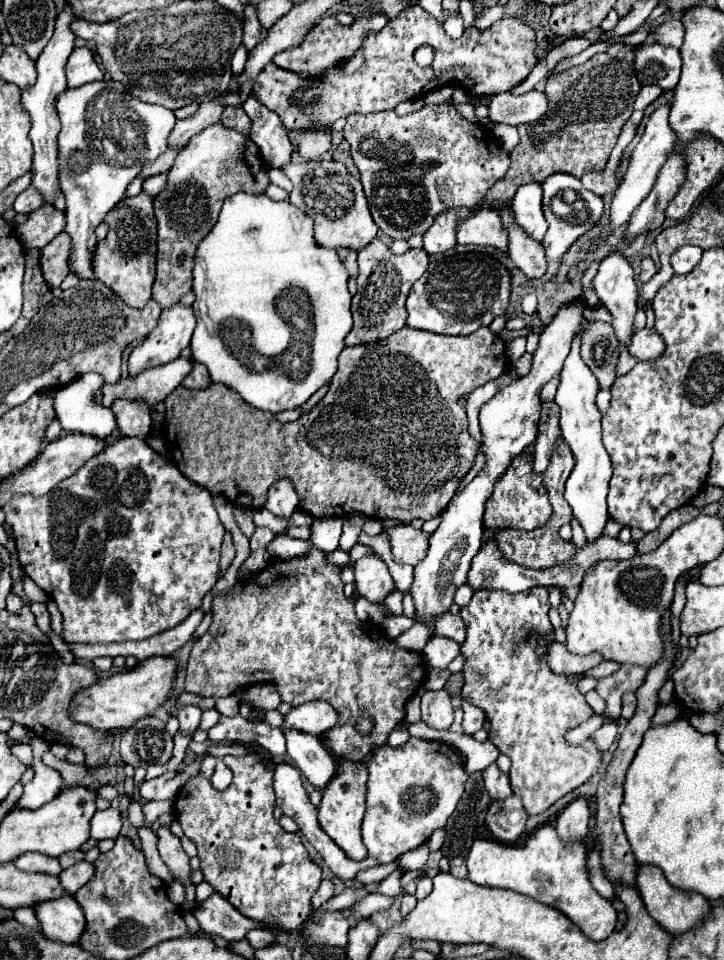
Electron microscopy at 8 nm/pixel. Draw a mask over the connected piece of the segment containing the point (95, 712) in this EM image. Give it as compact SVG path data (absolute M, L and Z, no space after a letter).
M174 656L146 658L146 660L138 662L136 668L118 672L104 680L98 680L94 686L78 692L72 698L70 714L74 720L90 724L92 728L128 730L138 720L152 716L158 708L162 708L170 700L174 682L176 682L176 674L178 674L178 660Z

